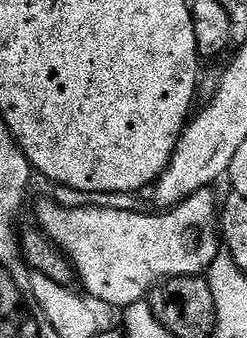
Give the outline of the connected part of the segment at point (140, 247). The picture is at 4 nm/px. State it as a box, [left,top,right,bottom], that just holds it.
[36,189,222,309]

